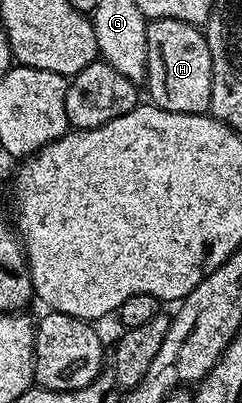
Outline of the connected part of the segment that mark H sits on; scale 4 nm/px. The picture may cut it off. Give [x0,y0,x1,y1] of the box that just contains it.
[147,17,211,113]

